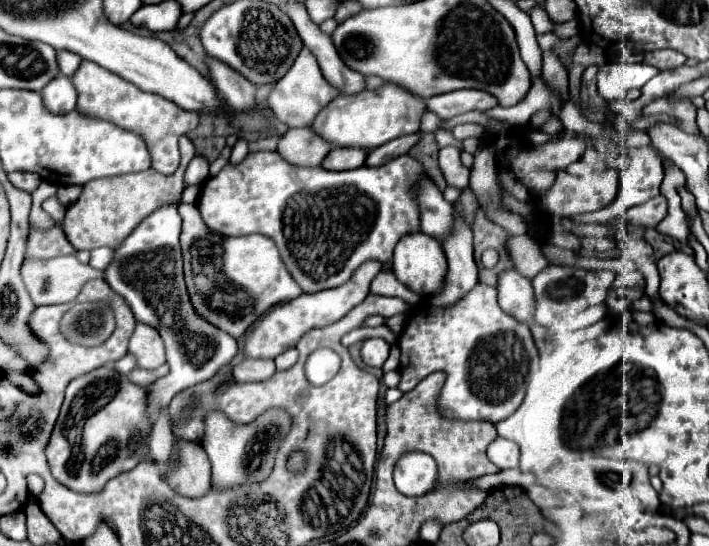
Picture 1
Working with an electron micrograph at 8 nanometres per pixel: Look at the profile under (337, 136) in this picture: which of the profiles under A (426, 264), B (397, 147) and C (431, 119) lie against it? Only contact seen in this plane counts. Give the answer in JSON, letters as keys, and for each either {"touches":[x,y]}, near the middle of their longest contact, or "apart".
{"A":"apart","B":{"touches":[392,139]},"C":{"touches":[420,119]}}

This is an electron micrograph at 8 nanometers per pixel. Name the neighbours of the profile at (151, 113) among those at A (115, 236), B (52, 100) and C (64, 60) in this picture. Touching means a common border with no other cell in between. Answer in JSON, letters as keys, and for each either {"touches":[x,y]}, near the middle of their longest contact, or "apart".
{"A":{"touches":[180,159]},"B":{"touches":[76,91]},"C":{"touches":[77,70]}}

